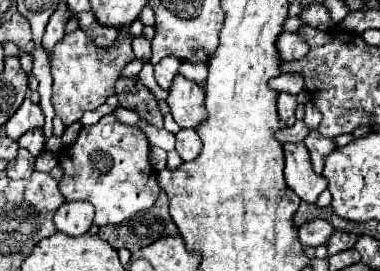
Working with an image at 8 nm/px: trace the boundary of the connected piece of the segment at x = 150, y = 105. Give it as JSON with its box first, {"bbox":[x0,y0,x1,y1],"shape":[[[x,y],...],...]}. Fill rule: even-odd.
{"bbox":[115,76,163,126],"shape":[[[137,76],[117,80],[115,90],[123,108],[131,108],[141,120],[145,120],[151,126],[163,126],[163,114],[159,112],[155,96],[141,84]]]}

